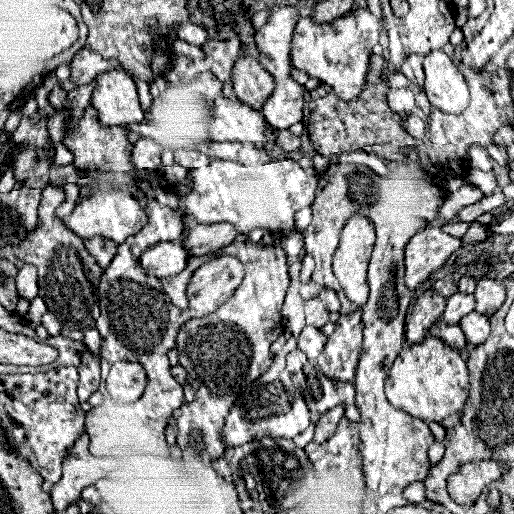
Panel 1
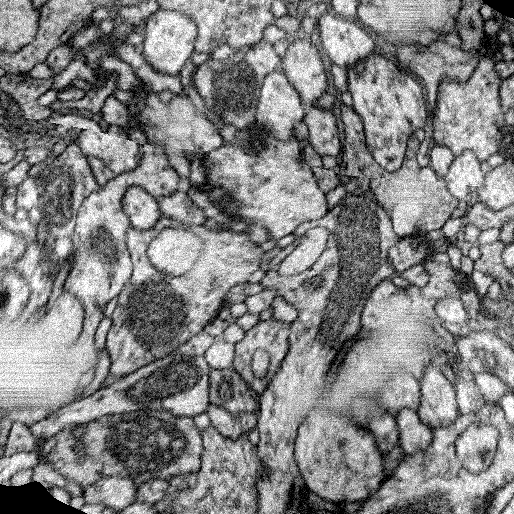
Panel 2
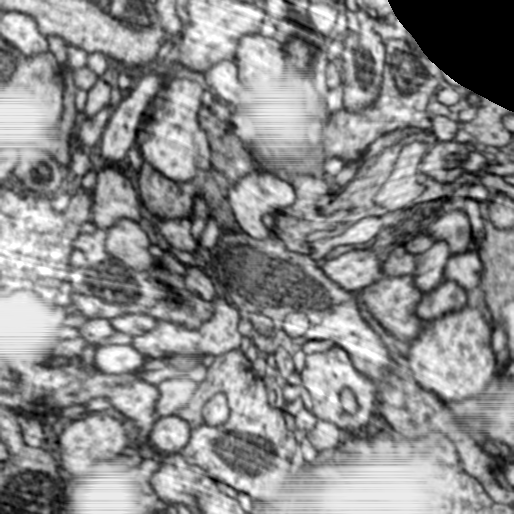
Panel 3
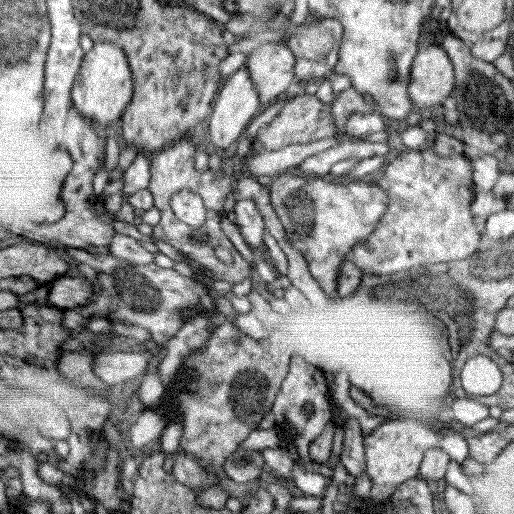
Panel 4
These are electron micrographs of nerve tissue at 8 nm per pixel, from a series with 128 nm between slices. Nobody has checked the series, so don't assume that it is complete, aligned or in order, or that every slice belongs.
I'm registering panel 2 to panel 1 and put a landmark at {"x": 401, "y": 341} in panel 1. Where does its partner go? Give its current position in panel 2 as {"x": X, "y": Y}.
{"x": 322, "y": 397}

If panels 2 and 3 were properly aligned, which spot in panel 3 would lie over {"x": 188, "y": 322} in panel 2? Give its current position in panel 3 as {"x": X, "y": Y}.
{"x": 280, "y": 437}

